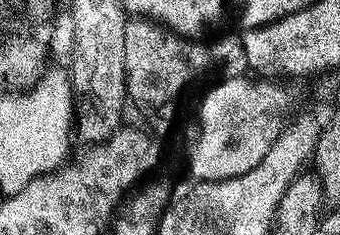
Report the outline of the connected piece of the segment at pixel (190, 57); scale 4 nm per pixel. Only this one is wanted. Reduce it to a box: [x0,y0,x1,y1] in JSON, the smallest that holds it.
[123,17,249,134]

